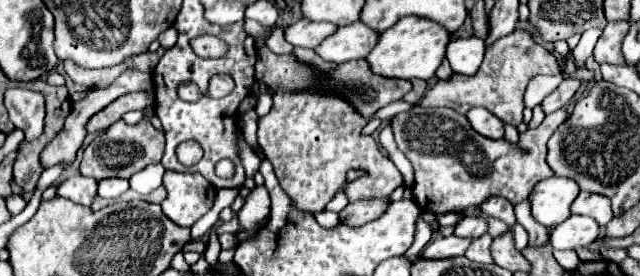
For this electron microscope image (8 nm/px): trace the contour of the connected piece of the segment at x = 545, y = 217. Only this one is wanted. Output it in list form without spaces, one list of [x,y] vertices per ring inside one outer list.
[[[551,176],[541,180],[529,196],[533,196],[533,216],[547,228],[565,222],[571,216],[571,204],[579,194],[579,186],[571,178]]]

